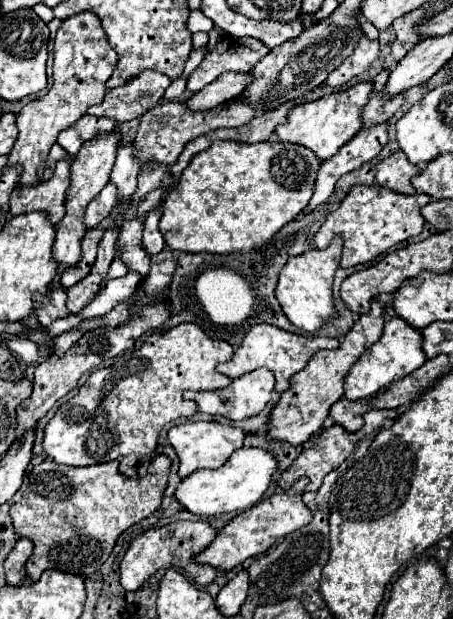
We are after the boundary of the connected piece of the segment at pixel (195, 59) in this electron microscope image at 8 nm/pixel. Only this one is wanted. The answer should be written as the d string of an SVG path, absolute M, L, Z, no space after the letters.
M204 47L202 49L198 49L198 51L194 51L194 53L190 53L190 59L186 61L186 65L184 65L184 71L182 71L182 77L186 77L186 75L190 75L200 63L202 63L202 59L204 59Z

